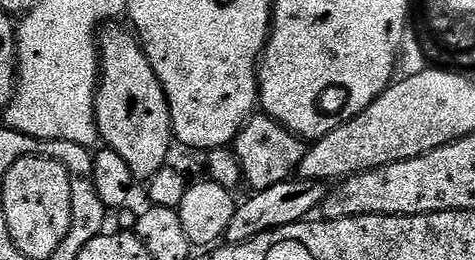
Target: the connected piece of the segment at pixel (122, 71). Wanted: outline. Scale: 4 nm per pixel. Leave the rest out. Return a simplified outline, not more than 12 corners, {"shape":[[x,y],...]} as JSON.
{"shape":[[126,25],[97,35],[102,145],[150,180],[171,109]]}

